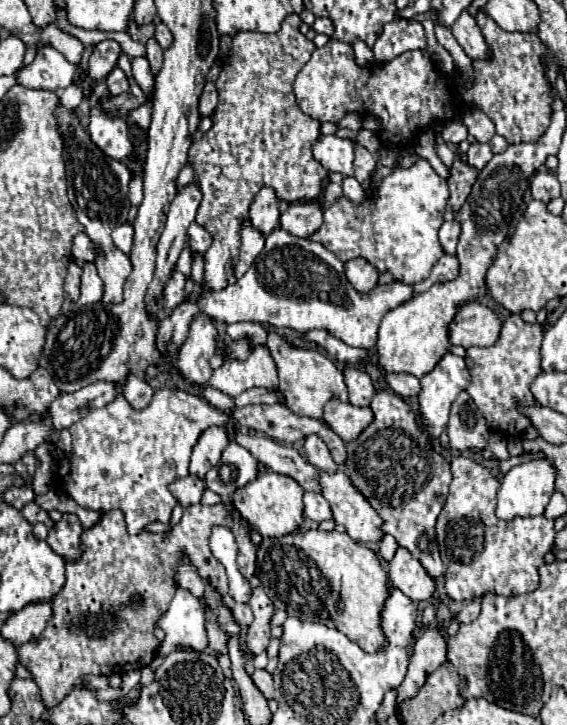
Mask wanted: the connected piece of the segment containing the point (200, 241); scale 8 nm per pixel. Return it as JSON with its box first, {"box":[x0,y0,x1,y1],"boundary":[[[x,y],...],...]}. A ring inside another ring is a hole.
{"box":[188,222,210,253],"boundary":[[[193,222],[191,225],[192,227],[188,227],[190,249],[192,251],[200,251],[200,253],[206,253],[206,249],[210,247],[210,233],[206,229],[202,229],[196,222]]]}

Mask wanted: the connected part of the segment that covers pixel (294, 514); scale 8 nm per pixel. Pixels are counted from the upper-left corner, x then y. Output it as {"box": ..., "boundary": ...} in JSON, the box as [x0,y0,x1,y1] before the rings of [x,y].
{"box":[232,471,304,537],"boundary":[[[264,471],[258,475],[258,479],[234,491],[232,505],[234,505],[234,511],[240,513],[240,517],[248,521],[252,529],[258,531],[262,537],[282,537],[298,529],[298,525],[304,519],[302,517],[302,493],[304,491],[292,477],[278,475],[274,471]]]}

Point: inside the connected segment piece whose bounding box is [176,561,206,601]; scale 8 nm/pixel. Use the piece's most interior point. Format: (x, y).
(187, 578)

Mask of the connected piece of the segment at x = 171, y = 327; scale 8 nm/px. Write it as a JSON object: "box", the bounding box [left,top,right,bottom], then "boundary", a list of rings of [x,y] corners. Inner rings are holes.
{"box":[158,229,414,353],"boundary":[[[274,229],[266,237],[262,253],[254,259],[254,265],[244,277],[222,291],[204,291],[198,301],[178,305],[170,317],[160,321],[158,349],[162,349],[162,353],[176,353],[186,341],[190,321],[198,313],[206,313],[222,323],[258,321],[262,325],[290,327],[302,333],[312,329],[328,329],[334,333],[334,337],[342,339],[350,347],[374,349],[382,317],[412,297],[414,289],[400,281],[378,285],[378,289],[372,289],[370,293],[358,293],[346,281],[344,263],[338,261],[334,253],[310,239],[294,237],[284,229]]]}

